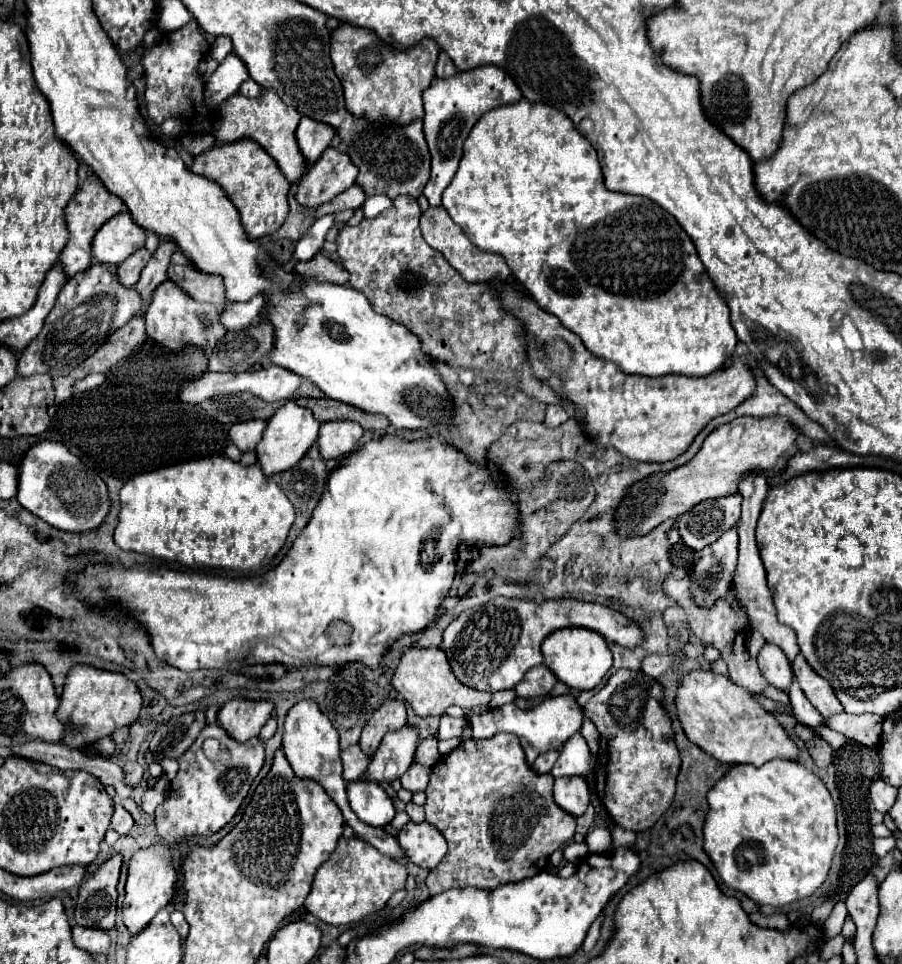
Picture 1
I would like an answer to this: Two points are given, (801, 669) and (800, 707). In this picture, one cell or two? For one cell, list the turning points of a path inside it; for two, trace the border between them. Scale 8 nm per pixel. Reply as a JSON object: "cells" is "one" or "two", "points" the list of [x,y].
{"cells":"two","points":[[795,681],[798,683],[798,686],[801,686],[805,697],[821,713],[823,718]]}

